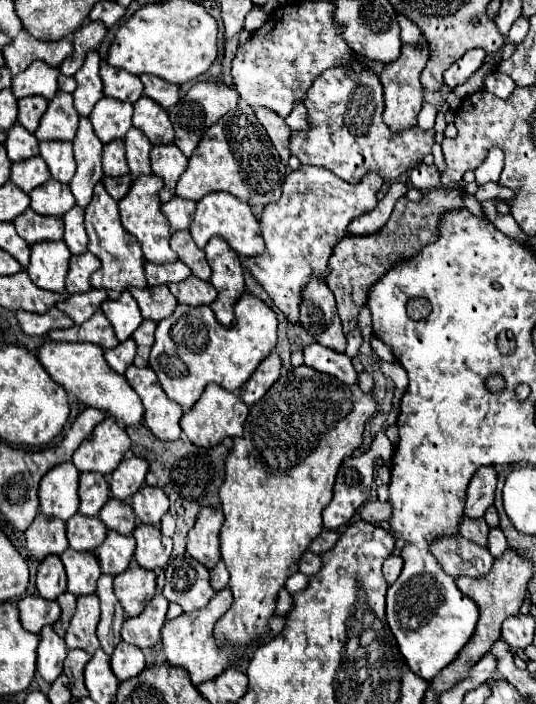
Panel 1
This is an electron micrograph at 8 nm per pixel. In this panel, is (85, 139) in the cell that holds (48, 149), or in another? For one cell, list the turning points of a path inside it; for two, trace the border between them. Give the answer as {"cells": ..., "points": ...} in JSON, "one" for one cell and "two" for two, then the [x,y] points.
{"cells":"two","points":[[69,184],[73,180],[73,177],[76,173],[76,161],[74,158],[72,142]]}

